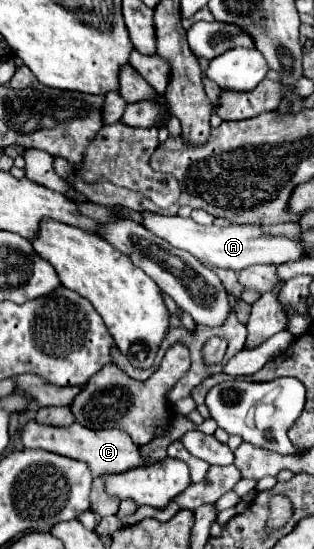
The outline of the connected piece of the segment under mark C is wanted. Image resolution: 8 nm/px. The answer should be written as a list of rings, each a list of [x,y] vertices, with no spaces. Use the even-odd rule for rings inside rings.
[[[29,419],[25,427],[21,429],[21,441],[29,449],[43,449],[43,451],[51,451],[51,453],[59,453],[71,459],[85,461],[95,477],[99,477],[101,473],[121,473],[125,469],[133,469],[141,465],[139,447],[121,429],[93,431],[79,423],[73,423],[67,427],[55,427],[55,425],[41,425],[39,421]]]

